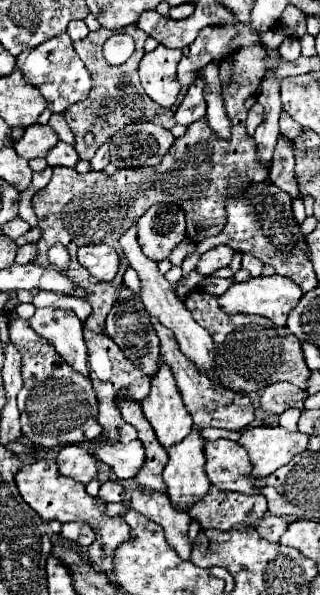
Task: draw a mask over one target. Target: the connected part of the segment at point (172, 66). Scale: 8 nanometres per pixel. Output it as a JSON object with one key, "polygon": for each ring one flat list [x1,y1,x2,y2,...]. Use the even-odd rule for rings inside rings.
{"polygon":[[158,46,156,50,148,52,140,62,140,80,146,94,164,108,172,108,180,94,180,82,176,76,176,66,180,58,180,50]]}

